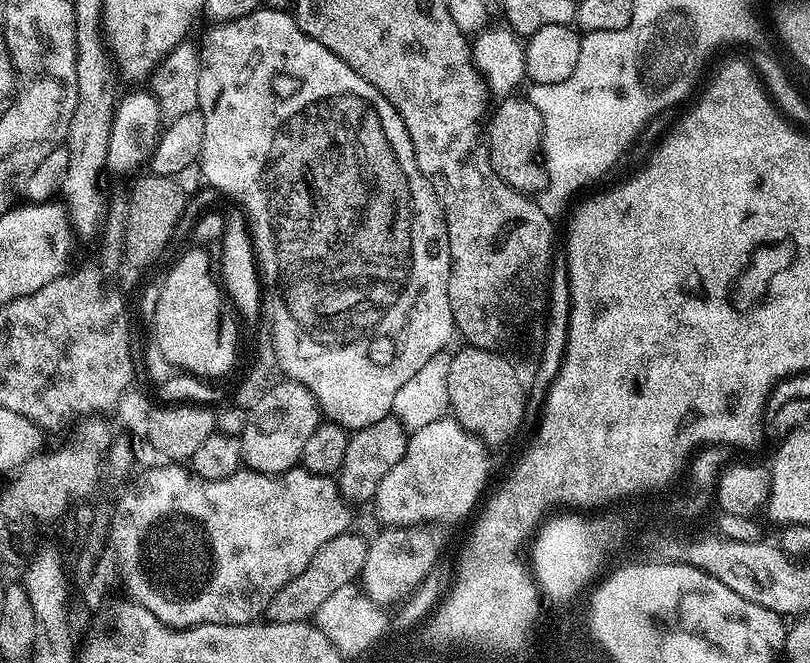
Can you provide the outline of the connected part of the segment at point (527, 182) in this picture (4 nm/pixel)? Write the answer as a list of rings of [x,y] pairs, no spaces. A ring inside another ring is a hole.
[[[513,94],[503,101],[504,104],[496,112],[496,117],[486,128],[488,157],[492,163],[494,174],[502,178],[514,190],[525,194],[544,192],[548,186],[548,173],[542,163],[544,146],[544,119],[542,114],[527,98]]]

